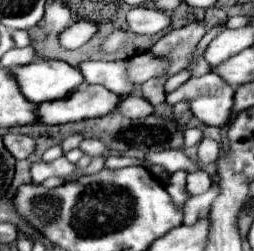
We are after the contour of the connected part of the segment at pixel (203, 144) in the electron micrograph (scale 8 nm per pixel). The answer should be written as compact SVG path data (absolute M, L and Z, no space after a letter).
M202 138L198 144L198 164L200 166L210 166L218 160L220 156L220 146L212 138Z

